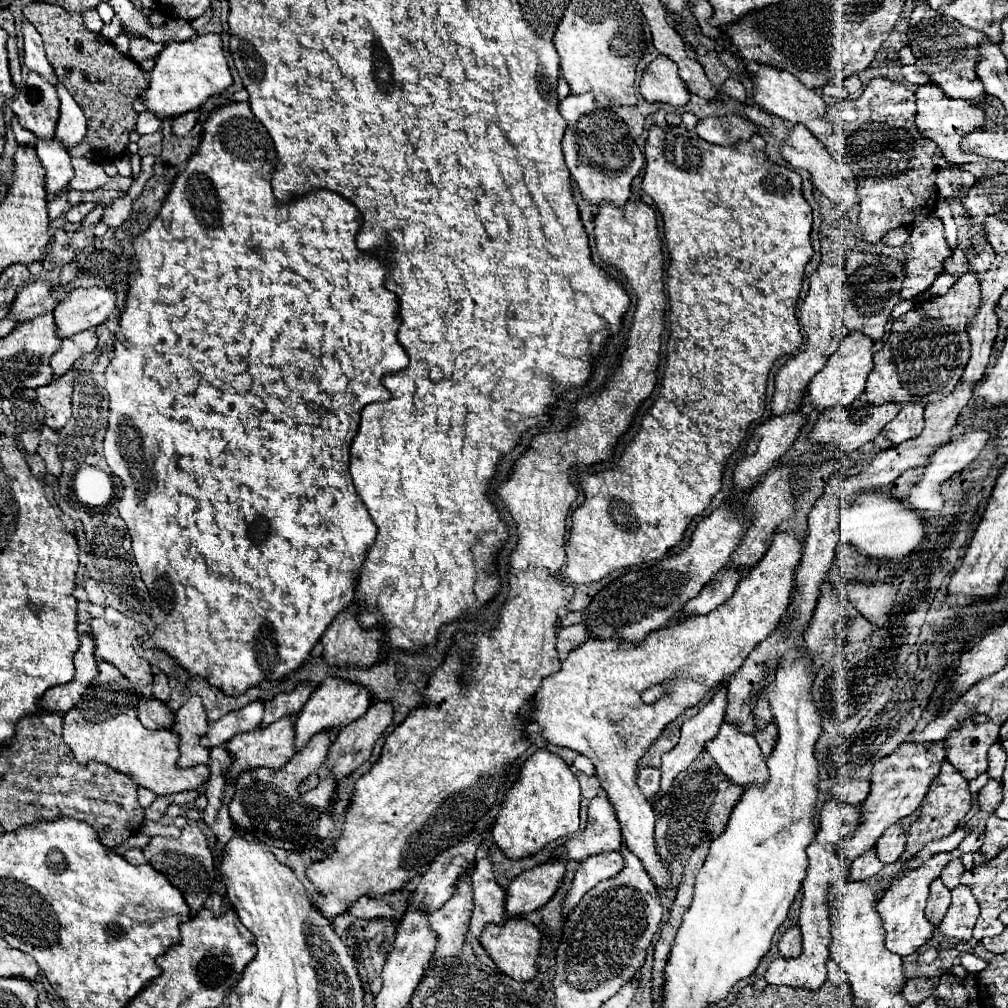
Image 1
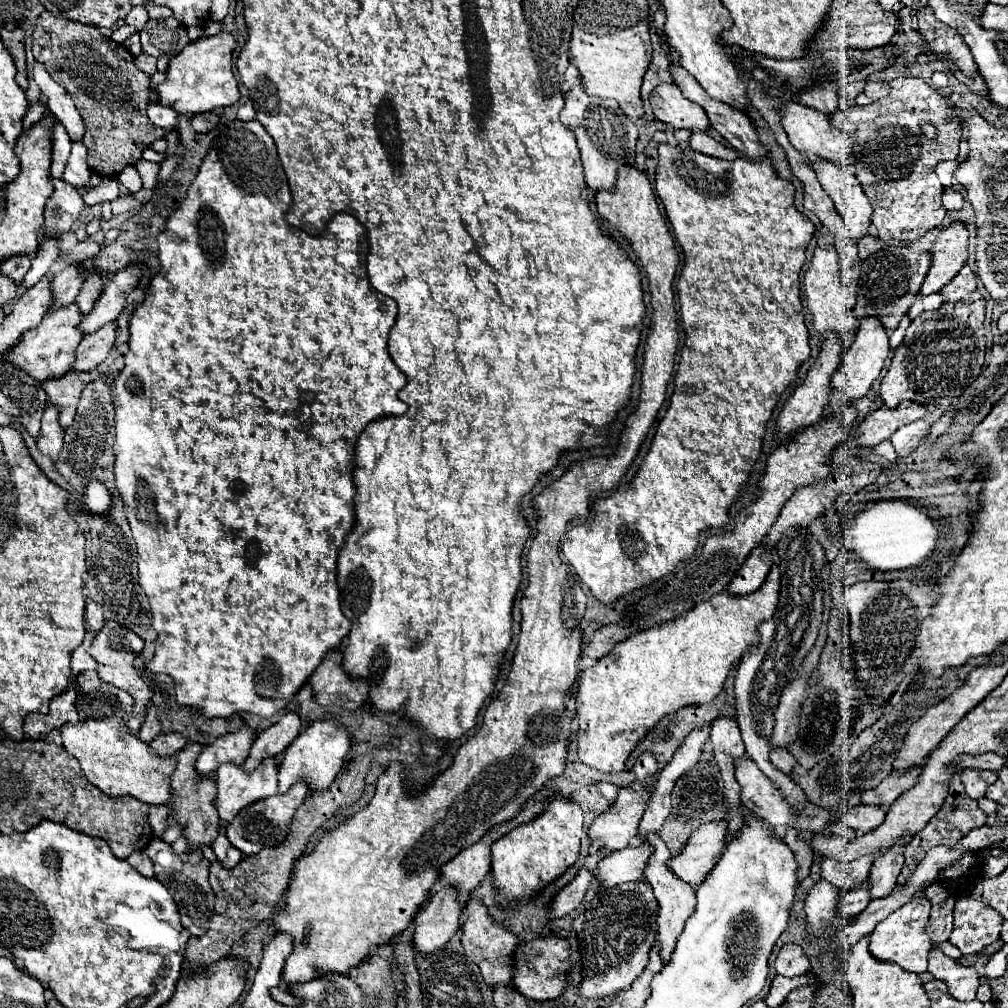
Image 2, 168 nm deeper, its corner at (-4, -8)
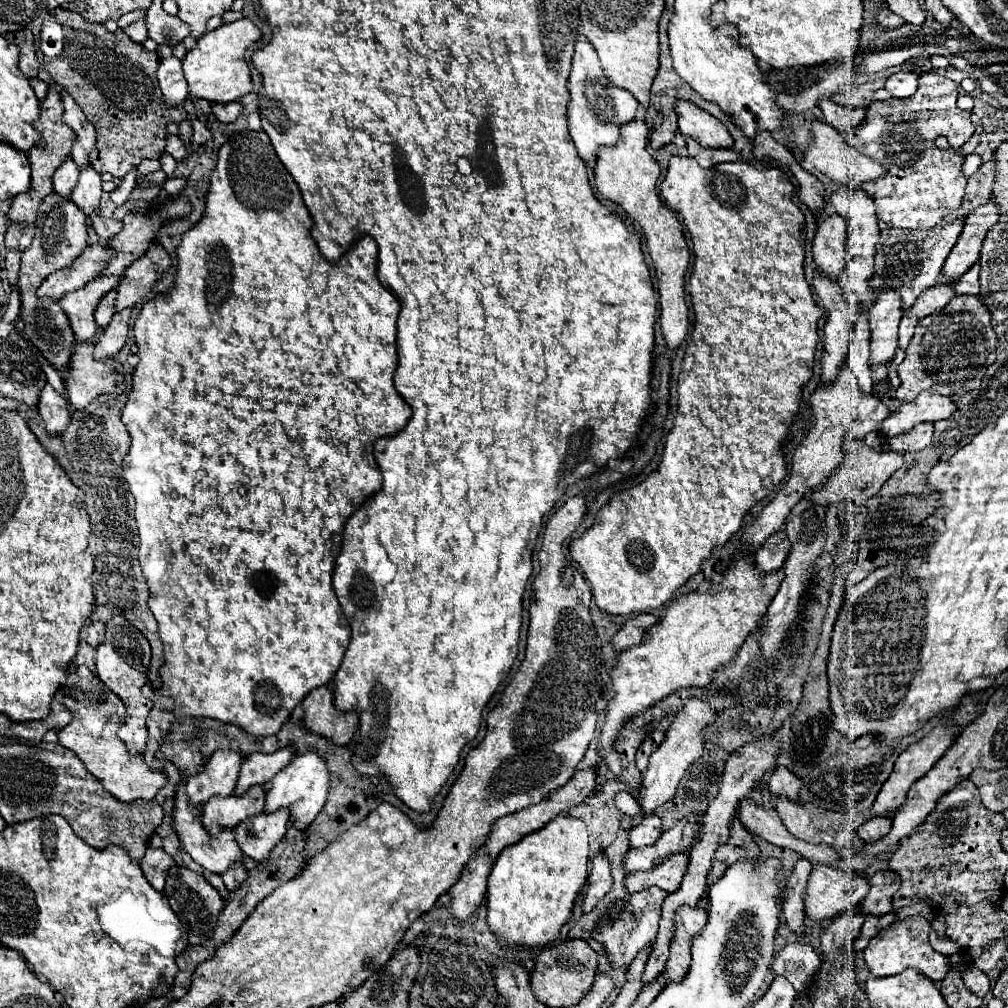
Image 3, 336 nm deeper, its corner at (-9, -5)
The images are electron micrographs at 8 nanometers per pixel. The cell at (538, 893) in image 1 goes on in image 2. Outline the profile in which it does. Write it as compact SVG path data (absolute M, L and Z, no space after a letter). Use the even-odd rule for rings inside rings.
M582 868L578 872L578 876L574 878L574 882L568 884L564 890L560 890L560 894L554 898L552 914L554 916L566 916L572 910L576 910L582 904L582 898L584 898L584 894L592 882L594 882L594 874L590 874L590 870L586 870L586 868Z

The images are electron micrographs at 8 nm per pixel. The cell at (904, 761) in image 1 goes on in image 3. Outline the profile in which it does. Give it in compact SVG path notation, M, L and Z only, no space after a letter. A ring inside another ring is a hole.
M813 865L805 897L805 915L831 919L845 909L857 907L869 891L865 875L845 873L829 865Z

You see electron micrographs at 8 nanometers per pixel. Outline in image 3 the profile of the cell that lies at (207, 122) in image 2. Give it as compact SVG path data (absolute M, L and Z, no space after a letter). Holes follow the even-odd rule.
M233 101L233 103L229 103L229 105L213 105L211 111L213 111L213 117L215 117L217 121L221 121L221 123L231 123L231 121L235 121L235 119L239 117L239 113L241 113L241 103L239 103L239 101Z

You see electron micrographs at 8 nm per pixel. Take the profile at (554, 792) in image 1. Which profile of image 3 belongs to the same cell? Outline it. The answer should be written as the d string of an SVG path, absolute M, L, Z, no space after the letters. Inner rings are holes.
M557 815L545 827L505 847L487 879L487 923L501 943L545 945L569 921L573 901L589 873L587 825L571 815Z

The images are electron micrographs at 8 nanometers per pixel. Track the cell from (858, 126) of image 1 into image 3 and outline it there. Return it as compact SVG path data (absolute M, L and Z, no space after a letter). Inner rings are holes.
M923 73L919 75L919 87L911 97L905 99L887 99L887 101L873 101L867 107L867 115L863 123L847 137L847 141L861 153L871 159L875 159L887 173L885 177L879 177L877 181L863 183L863 191L869 193L877 205L877 217L885 221L889 227L907 227L907 229L919 229L929 231L937 225L941 225L951 213L955 213L961 207L961 199L965 193L967 179L961 175L963 155L955 153L963 143L971 139L975 133L975 125L971 121L971 113L957 107L957 83L935 75L935 73ZM937 135L949 137L951 151L941 151L935 147L933 139Z

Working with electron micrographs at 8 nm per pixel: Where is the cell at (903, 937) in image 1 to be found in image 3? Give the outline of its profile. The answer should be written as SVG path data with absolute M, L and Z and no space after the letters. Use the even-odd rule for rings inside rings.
M921 915L905 917L905 919L895 919L891 925L881 929L877 937L873 937L867 945L865 953L865 963L869 971L877 977L887 977L905 971L907 967L921 967L925 975L931 979L943 979L949 967L949 959L941 953L937 953L931 943L929 943L929 921ZM945 971L945 973L943 973Z

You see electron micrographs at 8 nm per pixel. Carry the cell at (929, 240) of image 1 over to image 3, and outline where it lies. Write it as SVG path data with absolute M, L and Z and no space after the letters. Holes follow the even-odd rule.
M995 203L981 205L965 217L963 231L943 265L941 271L943 277L957 281L971 269L973 263L977 263L981 253L981 243L987 231L993 227L993 223L997 223L997 219L999 219L999 209Z

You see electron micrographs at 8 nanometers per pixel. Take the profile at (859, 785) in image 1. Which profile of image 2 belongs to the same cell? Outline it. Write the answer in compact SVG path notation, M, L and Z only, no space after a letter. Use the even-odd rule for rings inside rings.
M858 804L844 814L842 822L856 832L870 832L872 828L878 828L884 822L884 816L886 812L882 806L860 806Z

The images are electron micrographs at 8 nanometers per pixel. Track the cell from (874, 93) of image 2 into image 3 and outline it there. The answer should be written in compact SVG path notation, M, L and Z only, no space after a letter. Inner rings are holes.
M899 71L887 77L885 81L885 89L893 95L893 97L911 97L917 89L917 75L911 71Z

